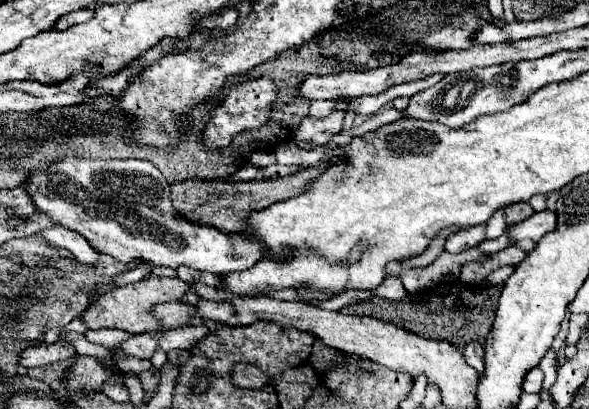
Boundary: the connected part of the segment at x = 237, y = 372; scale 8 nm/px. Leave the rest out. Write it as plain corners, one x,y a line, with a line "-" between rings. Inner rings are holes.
236,364
232,372
232,380
236,386
242,388
262,388
264,384
268,384
270,378
252,364

